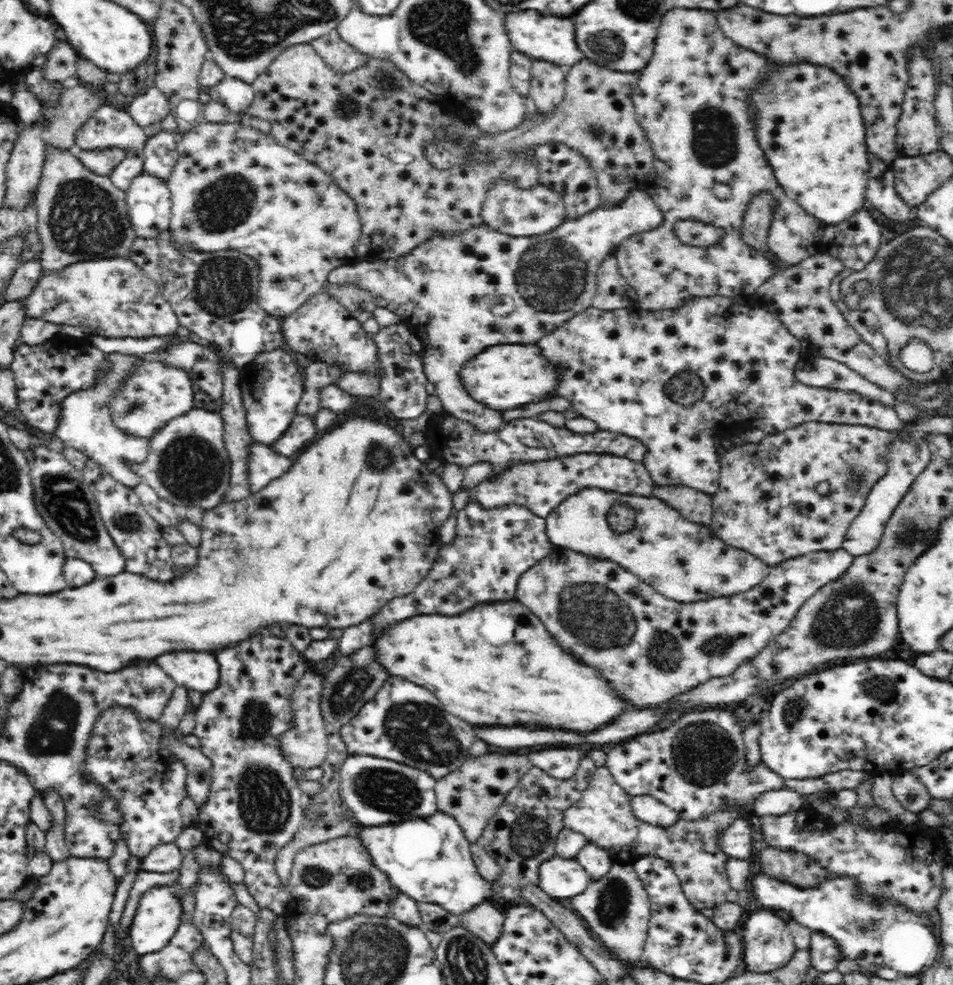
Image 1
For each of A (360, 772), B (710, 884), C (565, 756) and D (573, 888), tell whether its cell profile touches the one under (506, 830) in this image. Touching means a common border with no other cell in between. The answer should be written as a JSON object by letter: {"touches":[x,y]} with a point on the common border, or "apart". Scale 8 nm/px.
{"A":"apart","B":{"touches":[565,809]},"C":{"touches":[553,776]},"D":{"touches":[537,867]}}

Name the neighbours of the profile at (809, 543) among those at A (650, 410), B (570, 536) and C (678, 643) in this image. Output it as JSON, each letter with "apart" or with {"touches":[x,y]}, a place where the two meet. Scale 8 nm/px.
{"A":{"touches":[834,423]},"B":{"touches":[737,547]},"C":{"touches":[805,553]}}

